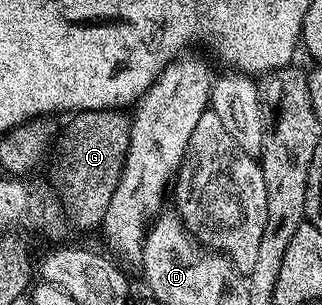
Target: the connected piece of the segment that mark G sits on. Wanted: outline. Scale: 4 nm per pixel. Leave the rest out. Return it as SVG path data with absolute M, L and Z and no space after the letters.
M114 108L78 112L69 120L58 136L60 157L52 168L50 184L75 227L99 229L126 166L132 121L127 111Z

